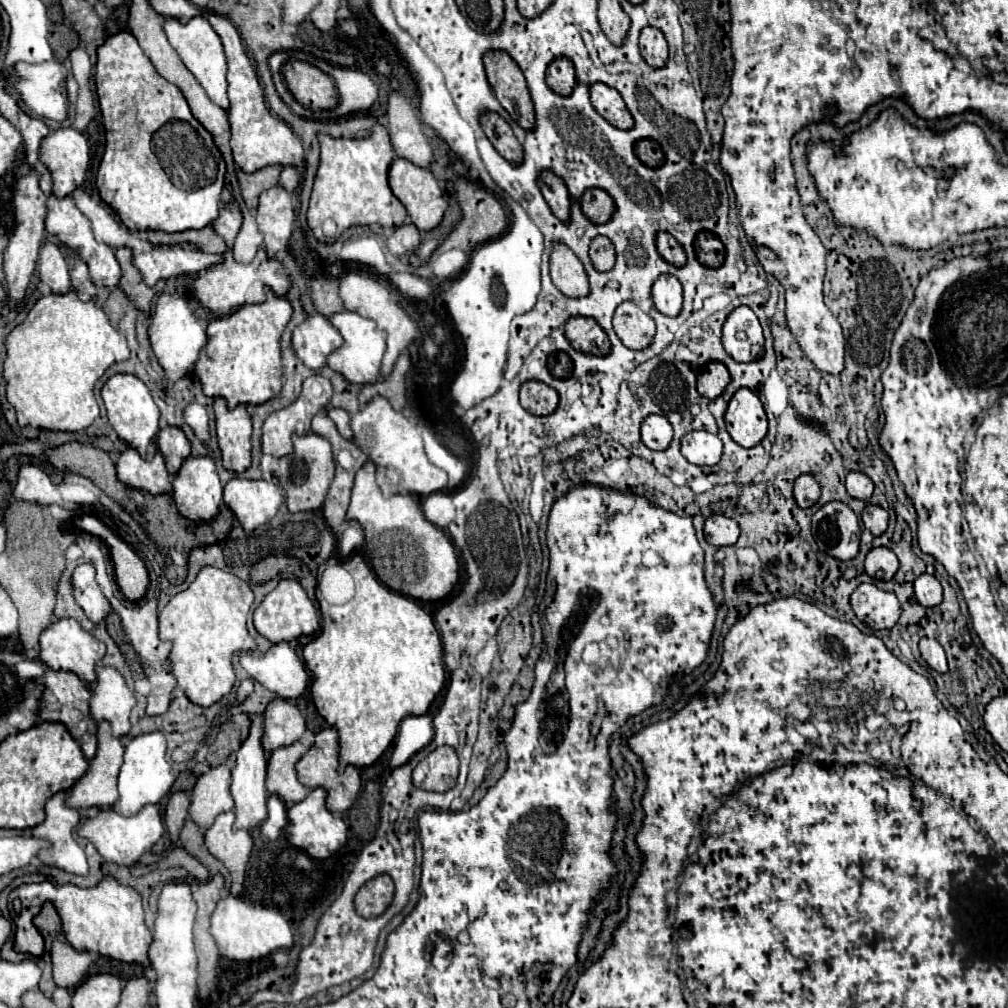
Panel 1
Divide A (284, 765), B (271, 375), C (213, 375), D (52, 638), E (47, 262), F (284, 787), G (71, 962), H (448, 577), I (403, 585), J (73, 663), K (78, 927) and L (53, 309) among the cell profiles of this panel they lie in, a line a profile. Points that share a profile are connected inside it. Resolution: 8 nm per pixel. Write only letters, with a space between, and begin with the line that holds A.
A F
B C
D J
E
G
H I
K
L

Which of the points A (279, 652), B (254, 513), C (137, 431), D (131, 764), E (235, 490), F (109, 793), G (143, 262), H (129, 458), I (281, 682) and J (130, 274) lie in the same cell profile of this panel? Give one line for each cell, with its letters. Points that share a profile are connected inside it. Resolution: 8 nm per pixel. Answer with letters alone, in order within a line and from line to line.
A I
B E
C
D
F
G
H
J

